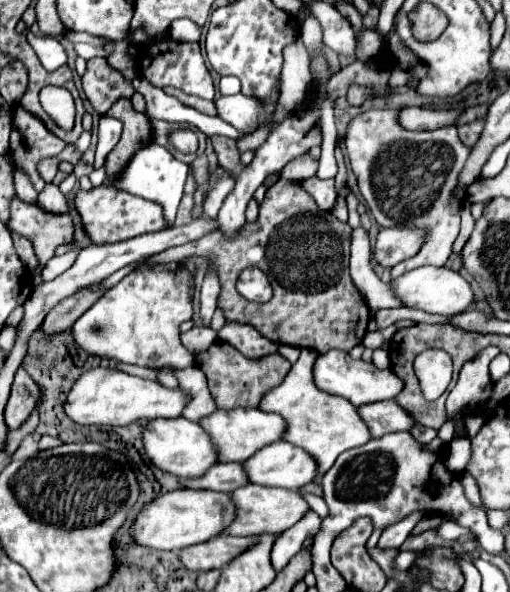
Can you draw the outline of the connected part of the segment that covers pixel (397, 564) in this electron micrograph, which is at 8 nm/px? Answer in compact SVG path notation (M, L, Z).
M398 552L398 556L392 562L392 570L396 570L396 572L408 570L412 566L414 558L416 558L416 552Z

